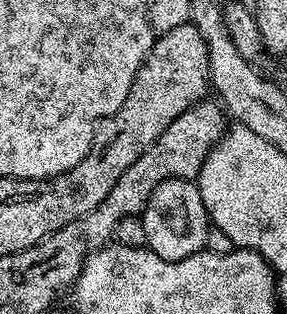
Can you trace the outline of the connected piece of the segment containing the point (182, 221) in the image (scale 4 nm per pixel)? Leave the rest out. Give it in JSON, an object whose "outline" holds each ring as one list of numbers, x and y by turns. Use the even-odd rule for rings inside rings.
{"outline":[[175,176,163,181,150,195,140,219,145,227,147,249,157,253,162,260,184,260,207,246,210,219,194,180]]}

